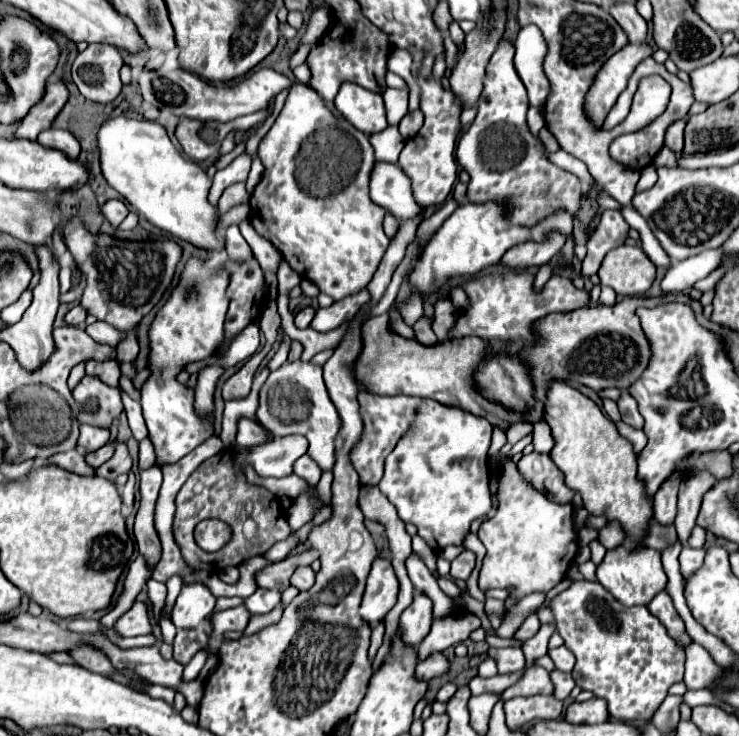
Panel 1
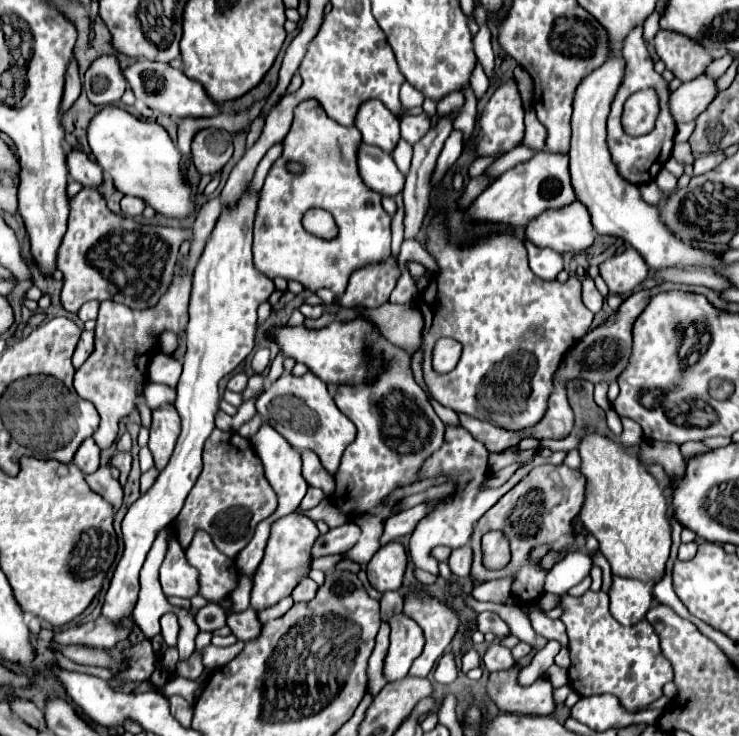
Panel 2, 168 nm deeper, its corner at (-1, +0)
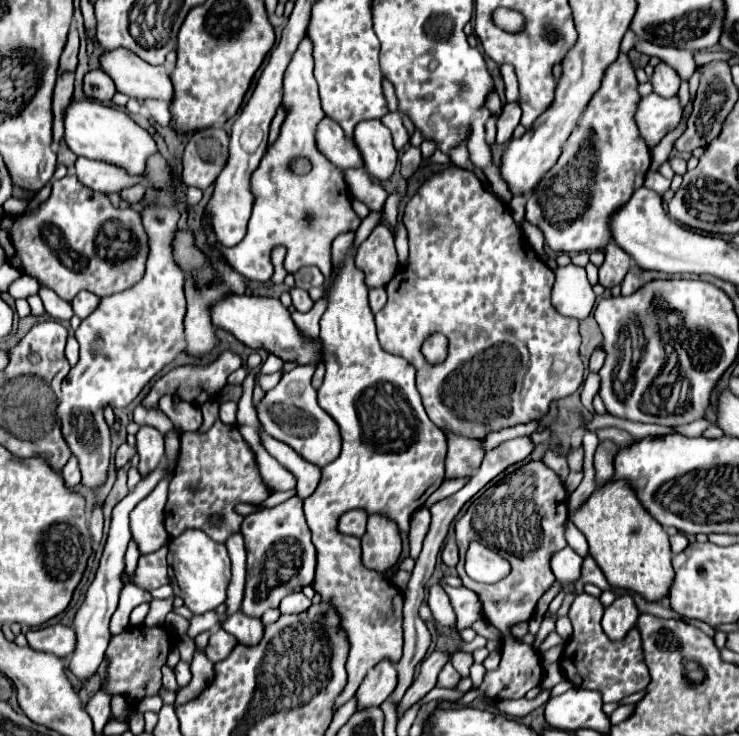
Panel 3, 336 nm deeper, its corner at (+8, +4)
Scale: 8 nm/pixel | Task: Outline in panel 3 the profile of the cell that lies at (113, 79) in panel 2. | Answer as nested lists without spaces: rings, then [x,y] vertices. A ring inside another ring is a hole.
[[[90,70],[84,76],[84,94],[92,100],[98,102],[110,102],[114,96],[114,82],[110,80],[110,76],[106,76],[106,72],[98,70]]]

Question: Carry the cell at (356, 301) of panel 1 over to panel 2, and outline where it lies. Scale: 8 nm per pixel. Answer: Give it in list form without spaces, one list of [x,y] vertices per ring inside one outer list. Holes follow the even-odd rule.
[[[395,258],[361,268],[353,272],[349,278],[349,286],[343,296],[337,298],[339,308],[377,308],[389,300],[391,290],[395,288],[395,280],[399,278],[399,268]]]

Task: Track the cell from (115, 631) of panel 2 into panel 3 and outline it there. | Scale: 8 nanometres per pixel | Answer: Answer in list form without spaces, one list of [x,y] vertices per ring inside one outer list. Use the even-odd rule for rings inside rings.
[[[62,624],[28,630],[26,640],[32,650],[54,654],[58,658],[68,658],[74,650],[74,630]]]

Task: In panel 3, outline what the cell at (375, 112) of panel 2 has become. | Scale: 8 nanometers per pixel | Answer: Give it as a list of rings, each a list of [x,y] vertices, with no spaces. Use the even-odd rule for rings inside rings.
[[[364,120],[356,126],[354,142],[360,150],[366,172],[380,182],[390,180],[398,160],[390,130],[380,120]]]

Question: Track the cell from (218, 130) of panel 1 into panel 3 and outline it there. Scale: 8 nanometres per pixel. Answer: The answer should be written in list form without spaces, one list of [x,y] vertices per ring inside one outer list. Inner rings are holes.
[[[206,128],[190,136],[182,156],[182,180],[188,186],[206,190],[212,186],[228,160],[228,132]]]

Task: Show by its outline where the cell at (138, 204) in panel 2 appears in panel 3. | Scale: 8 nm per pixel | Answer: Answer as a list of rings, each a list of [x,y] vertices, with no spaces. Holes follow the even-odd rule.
[[[136,184],[136,186],[132,186],[132,188],[124,188],[124,190],[120,192],[120,196],[122,196],[126,202],[134,204],[134,202],[140,202],[140,200],[142,200],[144,192],[146,192],[146,188],[144,188],[142,184]]]

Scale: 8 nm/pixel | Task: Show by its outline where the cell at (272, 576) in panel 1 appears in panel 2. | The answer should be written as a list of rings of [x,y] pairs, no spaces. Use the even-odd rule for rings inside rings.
[[[355,522],[333,528],[327,534],[321,534],[317,538],[317,542],[311,548],[311,558],[321,558],[327,554],[343,554],[357,544],[359,536],[361,536],[361,530]]]

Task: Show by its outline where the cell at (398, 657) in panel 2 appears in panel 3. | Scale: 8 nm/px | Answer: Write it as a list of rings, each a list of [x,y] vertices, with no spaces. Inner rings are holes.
[[[378,664],[356,692],[356,710],[380,706],[396,688],[398,672],[394,664]]]

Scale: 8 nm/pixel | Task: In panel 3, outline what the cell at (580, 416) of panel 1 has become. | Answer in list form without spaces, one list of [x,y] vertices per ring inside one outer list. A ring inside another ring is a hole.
[[[624,480],[608,482],[572,512],[570,520],[586,536],[590,556],[596,560],[612,588],[640,594],[646,602],[660,602],[670,596],[674,580],[672,550],[664,528],[642,508],[636,494]]]

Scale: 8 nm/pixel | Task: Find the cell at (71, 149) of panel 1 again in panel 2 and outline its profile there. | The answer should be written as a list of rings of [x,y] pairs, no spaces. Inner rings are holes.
[[[79,148],[67,152],[67,168],[69,174],[83,186],[91,186],[91,184],[97,186],[103,180],[103,170],[99,168],[99,164],[93,164],[89,156]]]

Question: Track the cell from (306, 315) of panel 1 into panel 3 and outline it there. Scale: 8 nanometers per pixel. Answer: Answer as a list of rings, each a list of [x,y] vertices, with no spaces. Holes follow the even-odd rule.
[[[292,288],[290,294],[292,294],[292,306],[294,306],[298,312],[308,312],[308,310],[314,306],[314,300],[308,296],[306,290],[302,290],[302,288]]]

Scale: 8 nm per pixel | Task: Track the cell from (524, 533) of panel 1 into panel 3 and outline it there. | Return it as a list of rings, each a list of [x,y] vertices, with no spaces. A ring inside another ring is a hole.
[[[470,544],[466,554],[466,574],[476,582],[498,582],[510,572],[510,564],[484,544]]]

